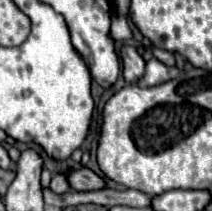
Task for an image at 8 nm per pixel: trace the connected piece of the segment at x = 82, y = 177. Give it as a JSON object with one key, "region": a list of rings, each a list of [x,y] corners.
{"region":[[[88,167],[70,169],[66,173],[66,179],[74,191],[96,191],[96,189],[104,187],[104,181],[94,171],[90,171]]]}

